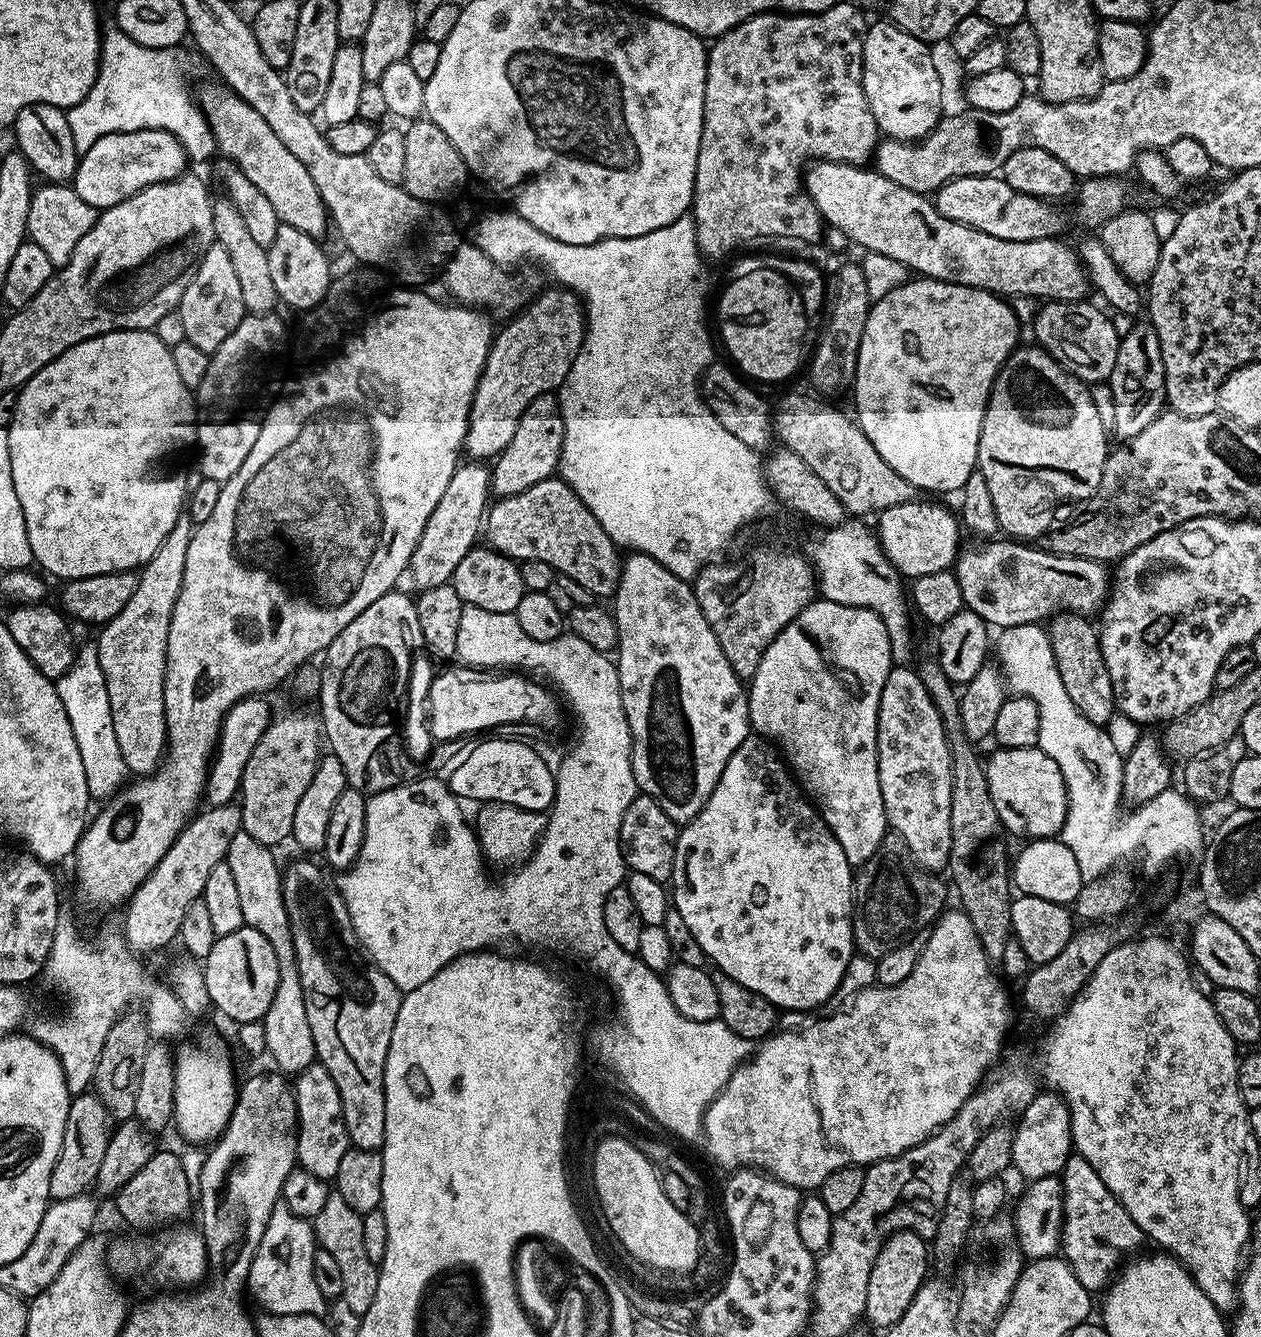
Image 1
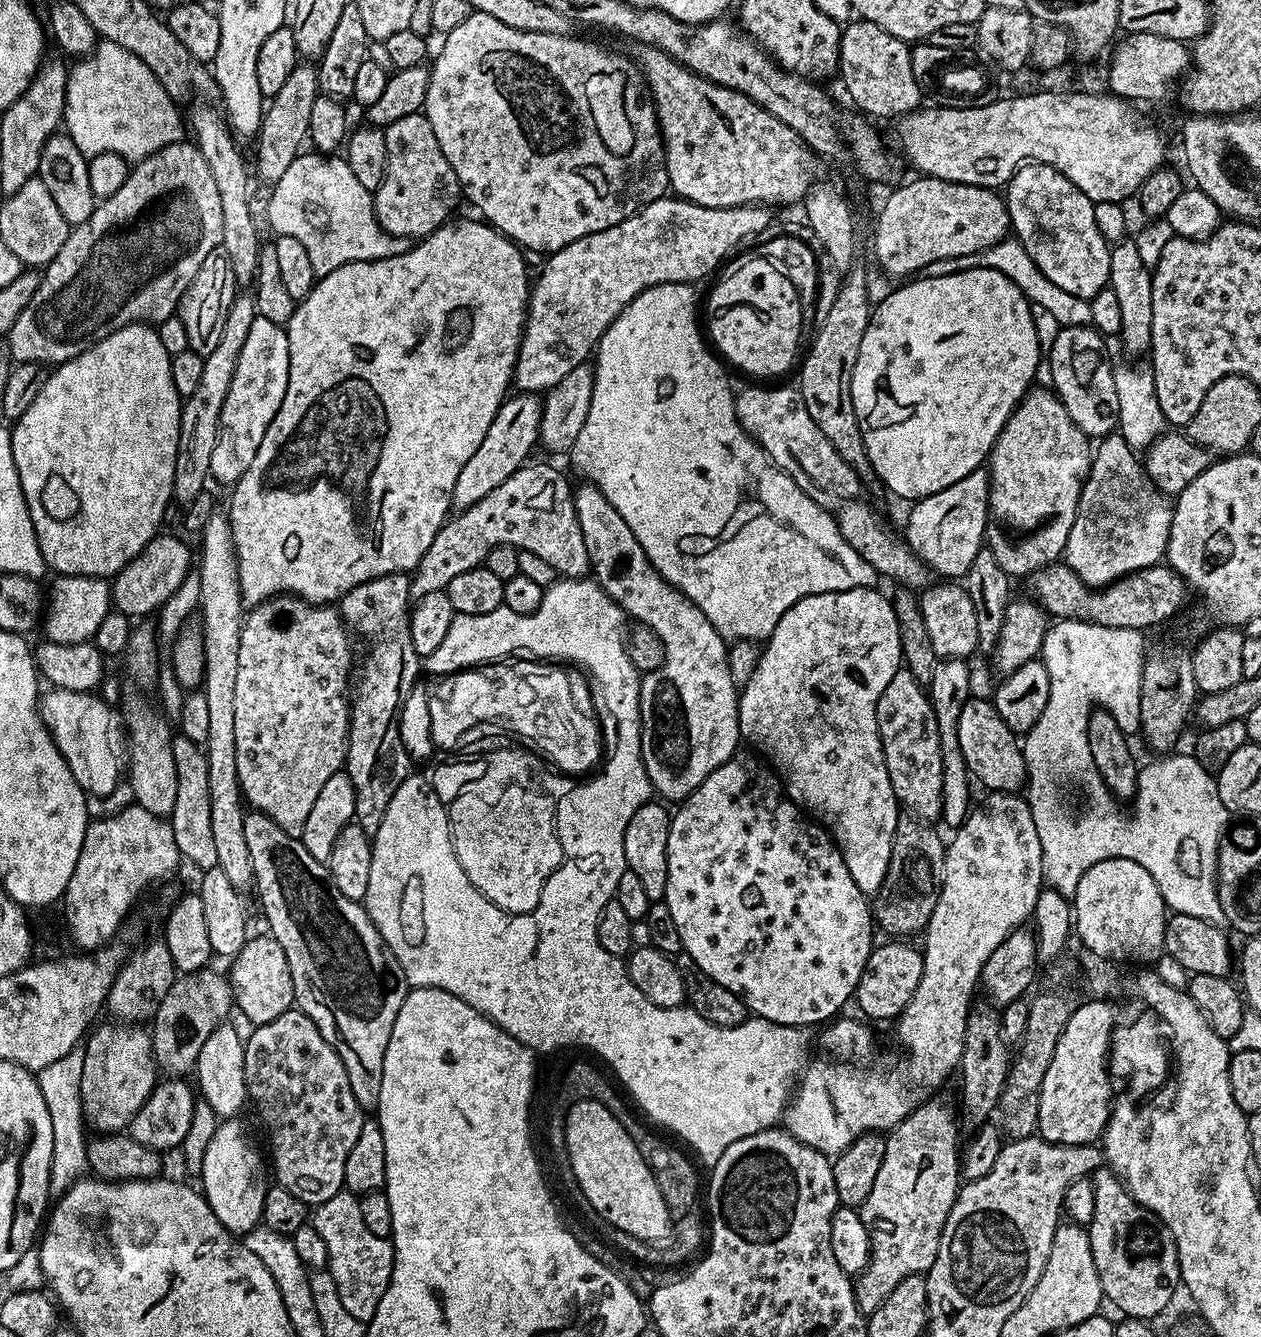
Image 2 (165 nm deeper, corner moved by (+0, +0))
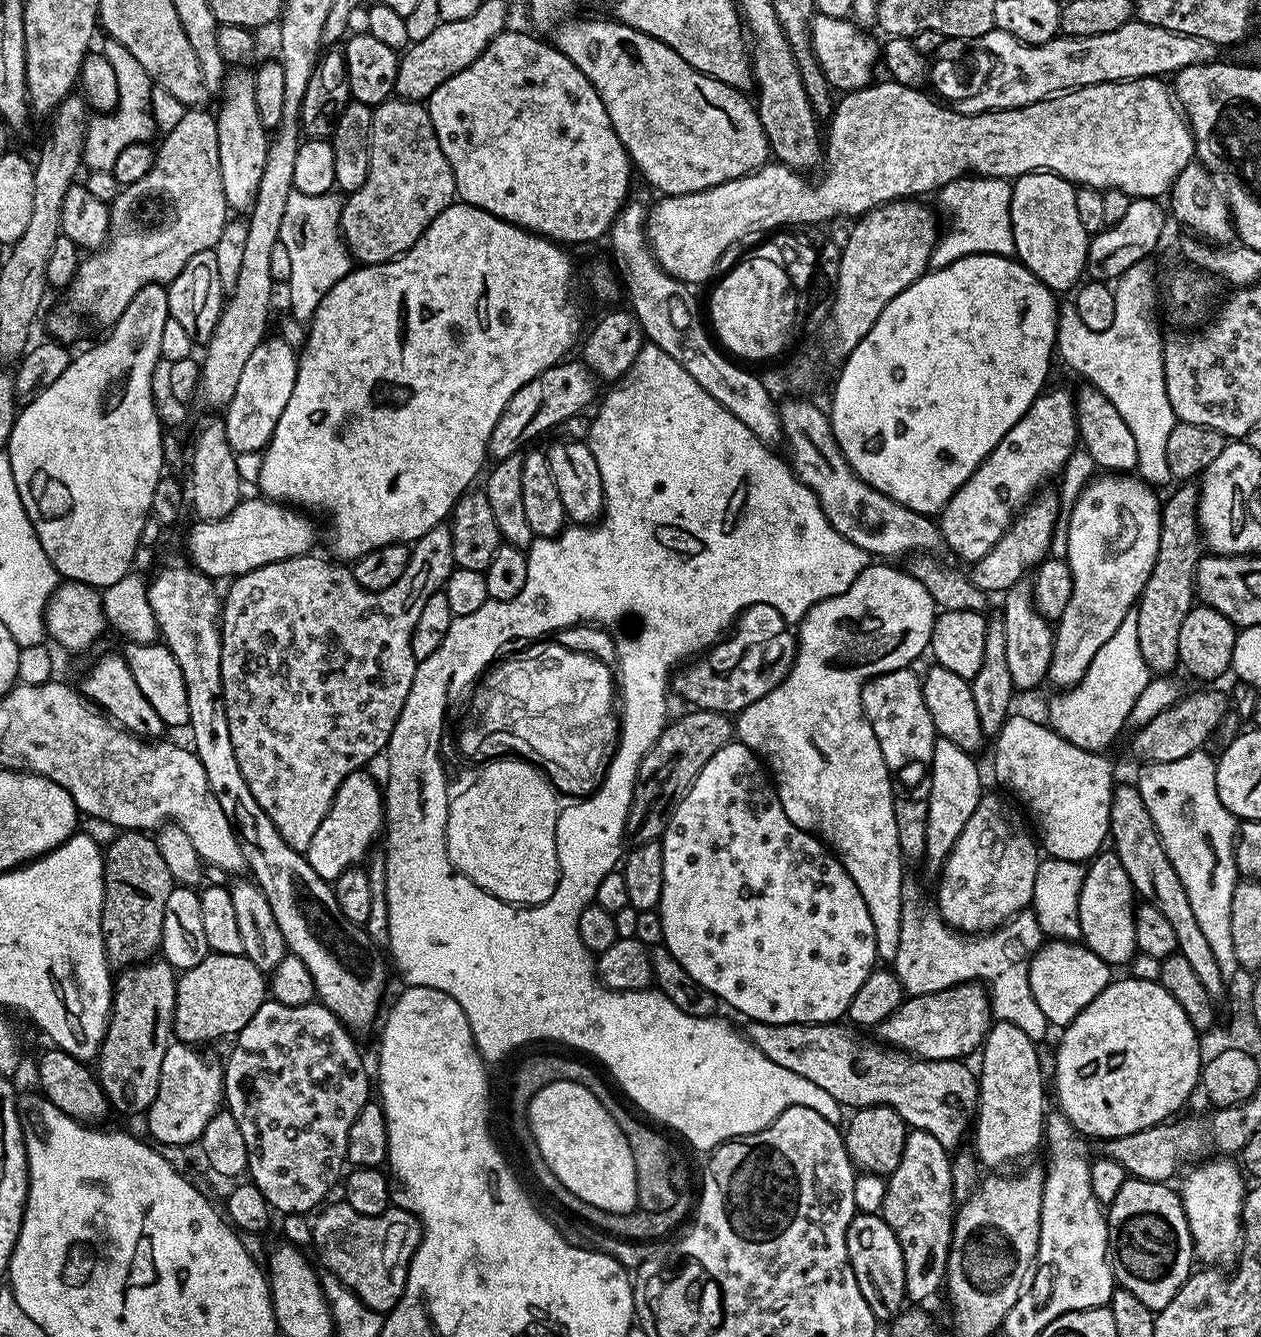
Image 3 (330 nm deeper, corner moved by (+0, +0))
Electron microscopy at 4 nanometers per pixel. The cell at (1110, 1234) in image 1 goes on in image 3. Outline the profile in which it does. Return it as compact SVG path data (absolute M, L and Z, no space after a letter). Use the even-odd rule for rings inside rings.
M1130 1178L1126 1182L1122 1182L1122 1190L1118 1190L1118 1194L1114 1197L1114 1202L1107 1205L1106 1208L1106 1215L1108 1217L1108 1258L1112 1265L1112 1275L1115 1283L1119 1285L1119 1287L1130 1290L1130 1294L1134 1294L1134 1298L1146 1302L1146 1306L1153 1310L1164 1308L1170 1302L1170 1298L1174 1298L1174 1294L1178 1294L1178 1290L1187 1282L1188 1277L1191 1276L1194 1271L1194 1249L1192 1246L1190 1226L1186 1222L1186 1210L1180 1201L1179 1191L1177 1191L1175 1187L1168 1187L1172 1186L1159 1180L1138 1180Z

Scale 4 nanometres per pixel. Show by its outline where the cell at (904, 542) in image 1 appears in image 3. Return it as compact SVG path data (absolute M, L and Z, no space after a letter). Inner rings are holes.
M1056 388L1053 392L1048 390L1037 396L1024 417L1005 434L998 446L994 446L992 453L976 467L970 478L966 478L964 485L950 497L946 506L940 509L938 527L944 540L944 548L952 551L958 559L968 560L967 562L981 560L986 554L990 554L998 538L1002 538L1002 534L1010 527L1024 505L1041 491L1040 483L1051 476L1059 477L1077 447L1076 402L1073 393L1068 393L1064 388Z

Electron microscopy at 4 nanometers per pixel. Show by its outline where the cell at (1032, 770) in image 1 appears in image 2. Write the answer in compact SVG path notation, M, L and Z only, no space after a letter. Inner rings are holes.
M969 698L958 717L958 741L969 773L985 784L988 792L1019 793L1026 784L1026 765L1017 733L1002 722L991 699Z

